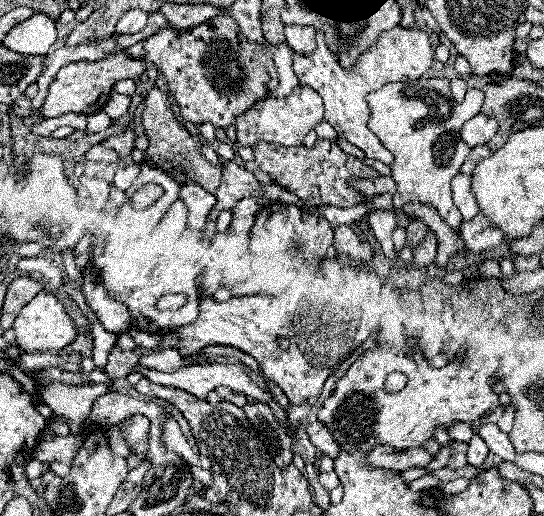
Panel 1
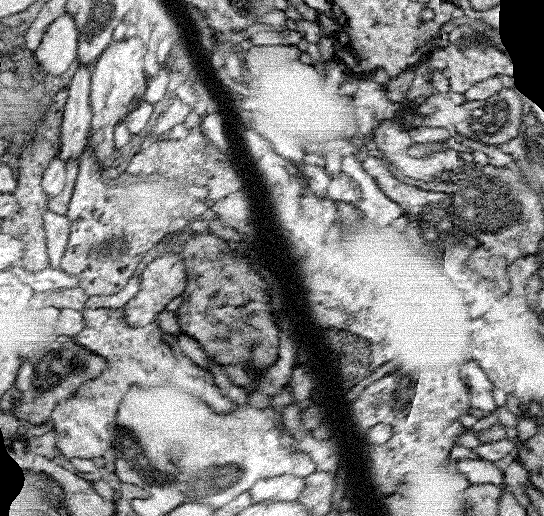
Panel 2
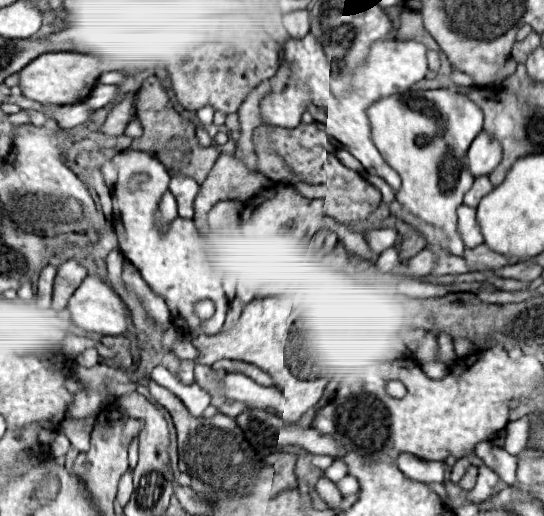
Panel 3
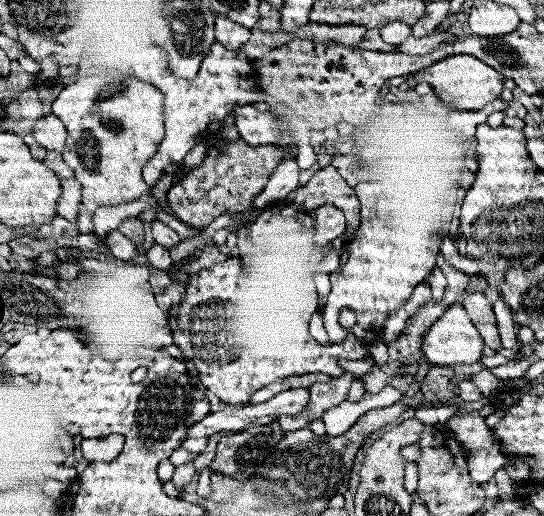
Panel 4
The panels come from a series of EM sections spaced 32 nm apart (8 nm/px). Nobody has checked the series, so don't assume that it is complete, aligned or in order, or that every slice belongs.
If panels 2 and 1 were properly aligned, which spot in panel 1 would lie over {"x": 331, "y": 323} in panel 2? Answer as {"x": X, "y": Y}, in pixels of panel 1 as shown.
{"x": 286, "y": 330}

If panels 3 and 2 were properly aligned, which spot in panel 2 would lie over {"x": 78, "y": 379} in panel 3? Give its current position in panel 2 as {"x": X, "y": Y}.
{"x": 372, "y": 79}

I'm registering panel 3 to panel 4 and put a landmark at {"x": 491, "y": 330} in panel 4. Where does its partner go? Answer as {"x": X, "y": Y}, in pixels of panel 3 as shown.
{"x": 61, "y": 292}

